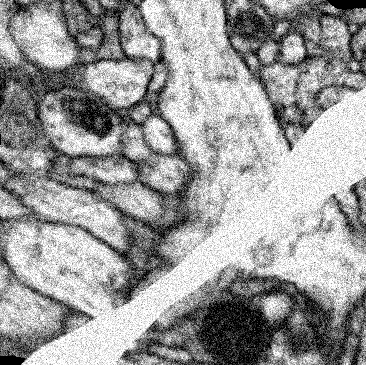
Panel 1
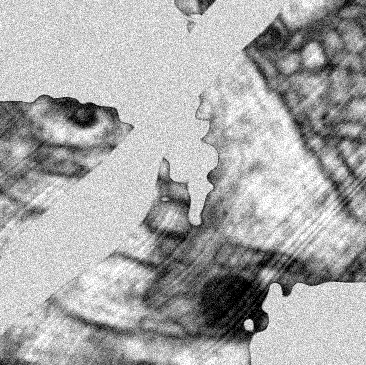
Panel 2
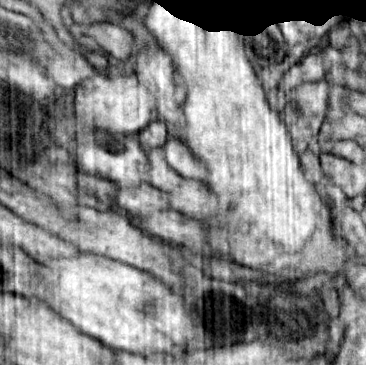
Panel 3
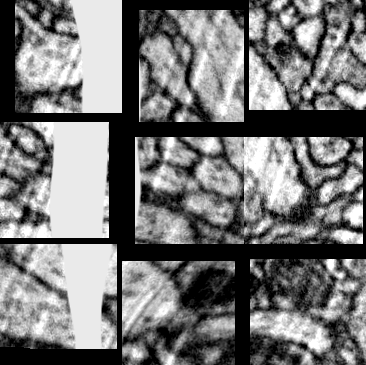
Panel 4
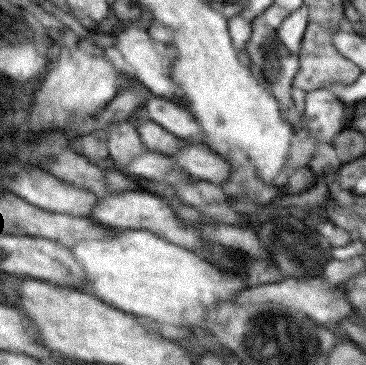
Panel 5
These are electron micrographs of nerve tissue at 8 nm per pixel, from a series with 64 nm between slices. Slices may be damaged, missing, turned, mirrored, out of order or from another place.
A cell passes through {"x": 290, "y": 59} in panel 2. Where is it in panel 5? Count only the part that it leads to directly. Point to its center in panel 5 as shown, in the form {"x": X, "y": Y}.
{"x": 275, "y": 15}

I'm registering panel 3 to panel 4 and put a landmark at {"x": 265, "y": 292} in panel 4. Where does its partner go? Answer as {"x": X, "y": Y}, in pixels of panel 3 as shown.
{"x": 261, "y": 321}

